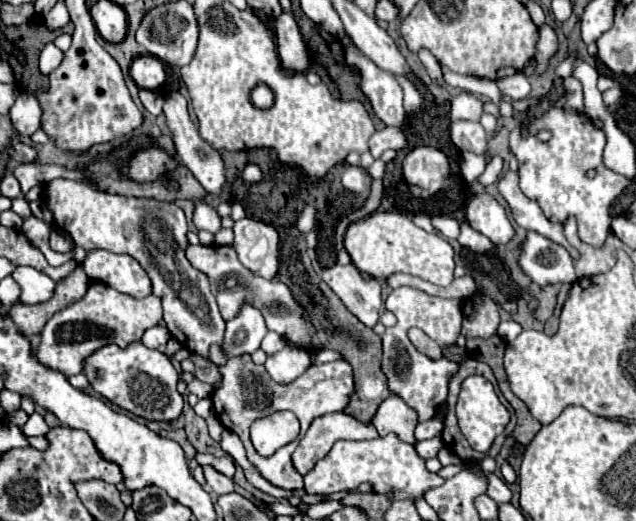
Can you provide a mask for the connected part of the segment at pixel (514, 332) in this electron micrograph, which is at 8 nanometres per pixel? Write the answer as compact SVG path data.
M505 321L505 323L499 325L497 335L499 335L501 339L505 339L505 341L513 341L521 331L523 331L523 329L521 329L519 323L515 323L515 321Z

